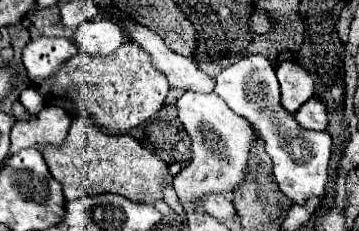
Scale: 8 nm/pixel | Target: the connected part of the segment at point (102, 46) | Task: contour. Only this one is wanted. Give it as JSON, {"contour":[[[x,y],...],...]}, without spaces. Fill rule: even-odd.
{"contour":[[[97,18],[83,22],[74,32],[73,40],[91,56],[107,56],[123,44],[123,34],[117,24]]]}

